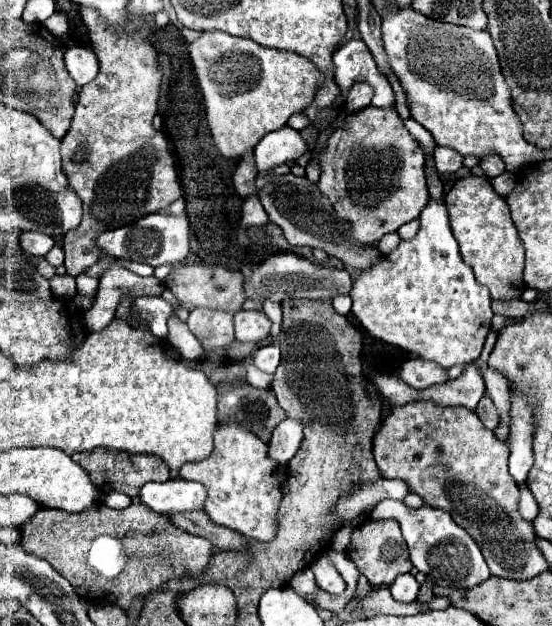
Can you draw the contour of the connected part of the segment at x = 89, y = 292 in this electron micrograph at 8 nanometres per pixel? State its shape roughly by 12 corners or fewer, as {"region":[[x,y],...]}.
{"region":[[77,277],[77,293],[95,297],[97,277]]}

